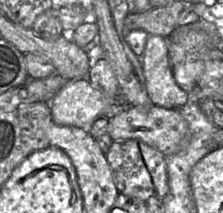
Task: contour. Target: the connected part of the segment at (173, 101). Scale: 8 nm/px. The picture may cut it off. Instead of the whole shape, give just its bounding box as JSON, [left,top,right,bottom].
[141,34,190,108]

